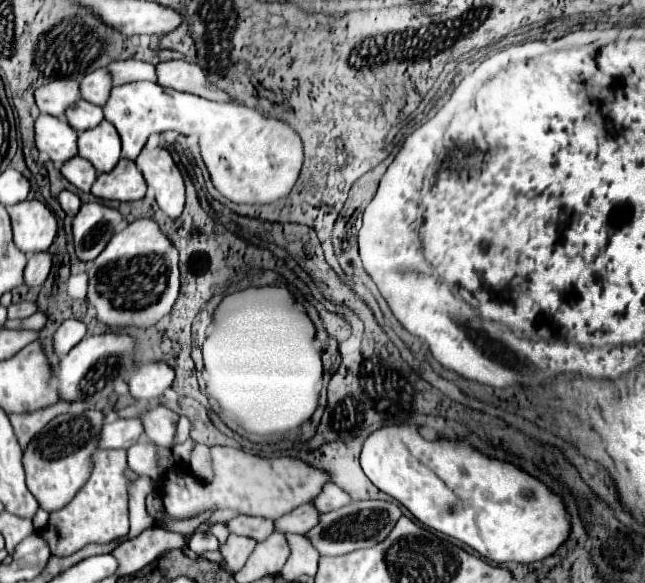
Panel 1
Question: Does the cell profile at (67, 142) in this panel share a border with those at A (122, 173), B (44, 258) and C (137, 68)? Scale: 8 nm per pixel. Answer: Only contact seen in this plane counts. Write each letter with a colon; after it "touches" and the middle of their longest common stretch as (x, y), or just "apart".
A: apart
B: apart
C: apart

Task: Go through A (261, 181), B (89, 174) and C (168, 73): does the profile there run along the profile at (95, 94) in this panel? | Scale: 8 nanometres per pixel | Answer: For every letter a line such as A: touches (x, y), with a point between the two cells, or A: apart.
A: touches (108, 97)
B: apart
C: apart

